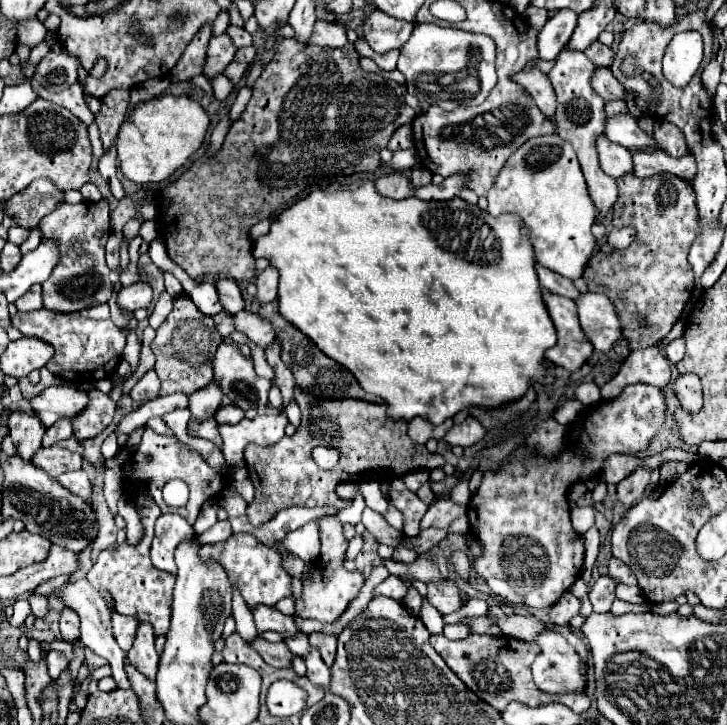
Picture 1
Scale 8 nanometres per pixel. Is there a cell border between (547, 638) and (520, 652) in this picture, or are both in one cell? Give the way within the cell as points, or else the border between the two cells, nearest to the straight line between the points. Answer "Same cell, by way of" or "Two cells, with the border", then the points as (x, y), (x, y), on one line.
Two cells, with the border (535, 642), (539, 645), (539, 653), (536, 655), (531, 666), (535, 686), (538, 686), (539, 690), (545, 691), (547, 694), (559, 694)

